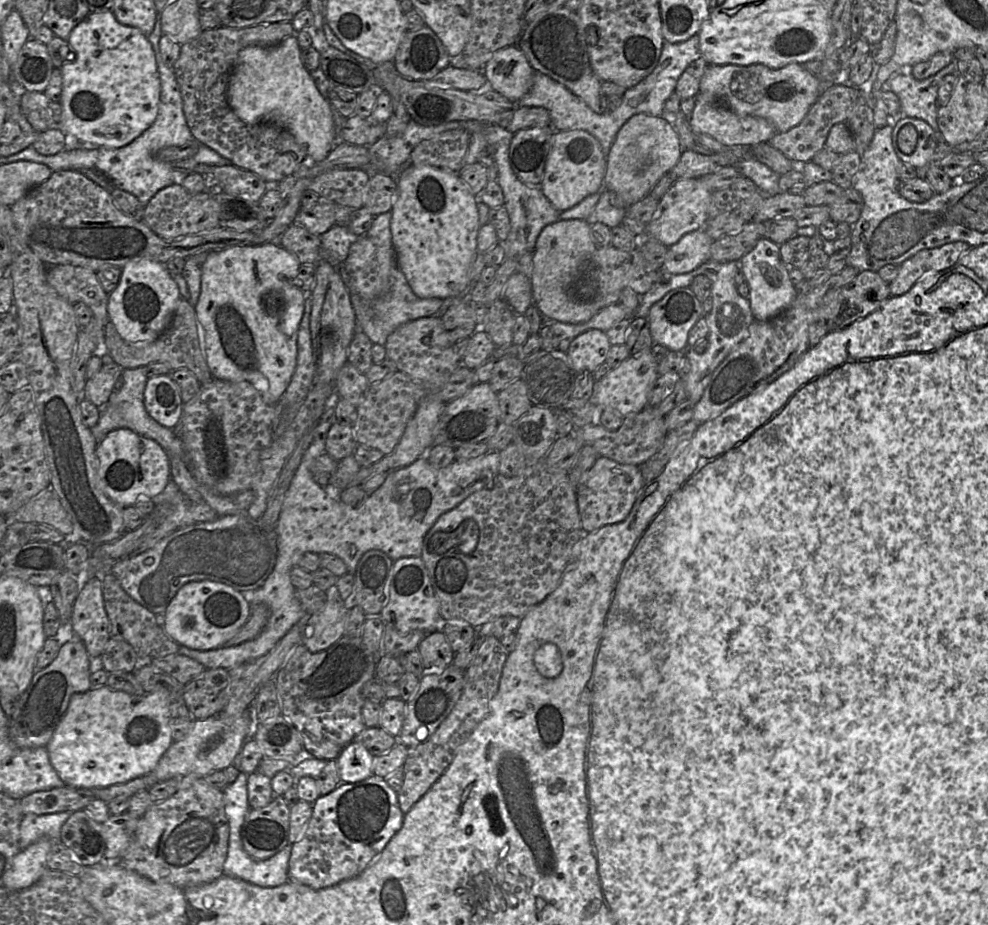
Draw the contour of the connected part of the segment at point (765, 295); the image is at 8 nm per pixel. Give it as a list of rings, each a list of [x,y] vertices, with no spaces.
[[[763,237],[750,252],[739,260],[739,263],[749,285],[749,303],[754,321],[767,321],[778,316],[797,298],[798,294],[790,281],[787,266],[780,258],[778,244]]]

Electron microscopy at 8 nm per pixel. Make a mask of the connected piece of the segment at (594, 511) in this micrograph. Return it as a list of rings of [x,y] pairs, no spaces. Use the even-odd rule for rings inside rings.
[[[599,456],[576,487],[577,506],[584,534],[623,521],[644,486],[645,480],[639,466],[621,464]]]

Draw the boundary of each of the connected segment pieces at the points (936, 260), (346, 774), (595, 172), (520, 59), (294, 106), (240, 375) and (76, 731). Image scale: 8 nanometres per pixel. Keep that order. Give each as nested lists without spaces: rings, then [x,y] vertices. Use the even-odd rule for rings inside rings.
[[[952,242],[919,251],[899,265],[897,277],[889,284],[890,296],[905,294],[930,272],[952,267],[970,248],[965,242]]]
[[[352,741],[338,755],[339,776],[343,783],[356,783],[373,775],[374,757],[359,741]]]
[[[584,130],[554,131],[540,190],[559,212],[579,204],[587,196],[596,193],[604,182],[606,158],[599,141]]]
[[[517,45],[497,50],[483,69],[492,89],[517,102],[531,90],[535,70]]]
[[[296,34],[271,46],[248,46],[240,51],[232,69],[227,100],[234,113],[249,124],[271,123],[289,131],[307,150],[312,163],[324,160],[337,143],[331,105],[317,89],[310,72],[301,60],[301,47]]]
[[[263,243],[210,251],[200,267],[201,293],[194,309],[211,374],[222,381],[250,382],[268,404],[279,402],[297,366],[297,336],[307,299],[293,284],[300,265],[297,257],[278,243]]]
[[[107,685],[90,688],[71,696],[68,707],[45,746],[50,763],[64,786],[71,788],[106,788],[123,784],[151,773],[174,742],[171,732],[172,698],[166,691],[132,695]]]

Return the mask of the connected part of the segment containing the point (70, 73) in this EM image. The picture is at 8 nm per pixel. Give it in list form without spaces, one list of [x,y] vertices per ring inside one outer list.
[[[111,11],[90,12],[70,33],[69,45],[76,53],[74,62],[65,64],[62,74],[62,131],[81,142],[81,146],[121,148],[146,131],[159,112],[161,81],[155,53],[145,34],[118,22]]]

